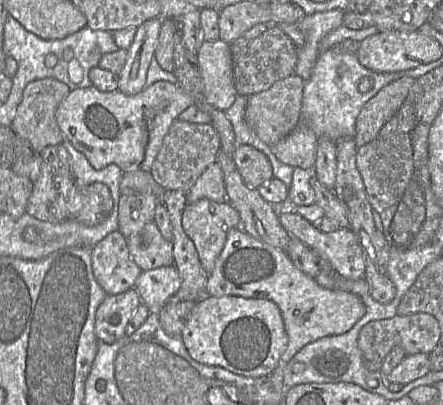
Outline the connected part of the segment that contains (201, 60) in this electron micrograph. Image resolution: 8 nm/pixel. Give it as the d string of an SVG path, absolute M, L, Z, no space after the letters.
M220 38L216 41L202 41L197 53L197 62L205 100L222 111L230 108L238 92L233 80L229 44Z

